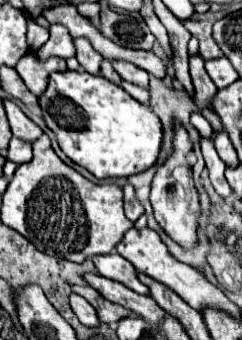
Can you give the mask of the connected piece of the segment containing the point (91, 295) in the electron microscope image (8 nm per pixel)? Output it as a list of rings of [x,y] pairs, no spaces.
[[[73,286],[73,292],[77,292],[79,296],[83,296],[97,310],[99,322],[103,322],[103,324],[111,324],[111,322],[119,322],[121,318],[133,318],[133,316],[137,316],[131,310],[125,310],[123,306],[107,302],[91,286]]]

